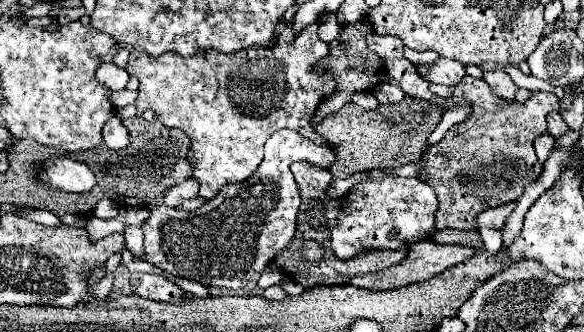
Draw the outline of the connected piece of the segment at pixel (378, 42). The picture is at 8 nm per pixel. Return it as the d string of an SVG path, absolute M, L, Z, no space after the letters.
M373 33L367 37L367 43L383 59L387 73L399 81L405 95L439 105L443 111L461 105L471 105L473 109L465 121L453 125L437 145L427 147L423 153L419 177L435 189L439 201L435 211L435 229L477 229L475 217L479 213L517 201L523 195L525 185L539 179L543 165L533 151L533 139L547 131L545 117L551 111L559 111L559 97L551 93L537 93L525 103L505 101L497 97L483 79L465 75L455 87L455 95L451 99L443 99L429 91L429 83L405 59L403 43L399 39Z

